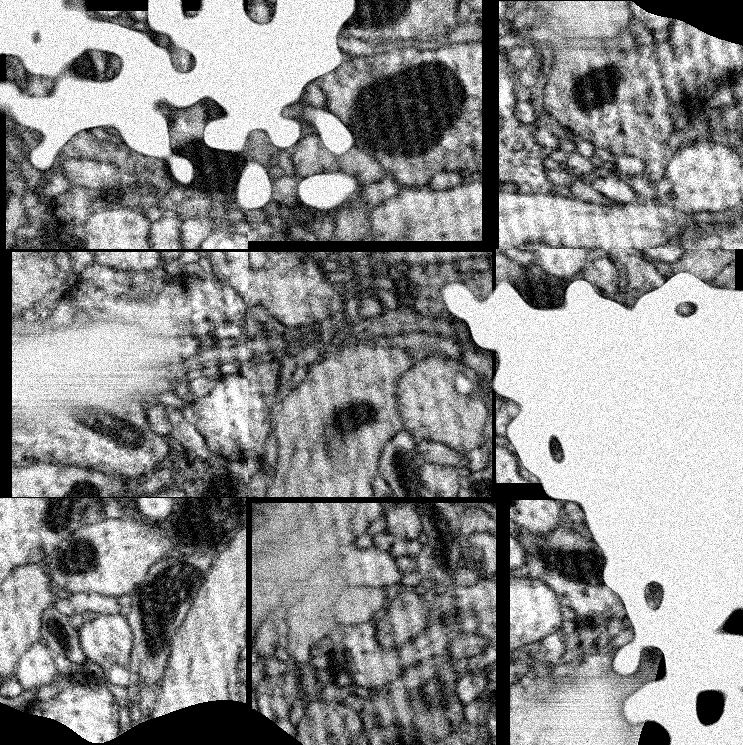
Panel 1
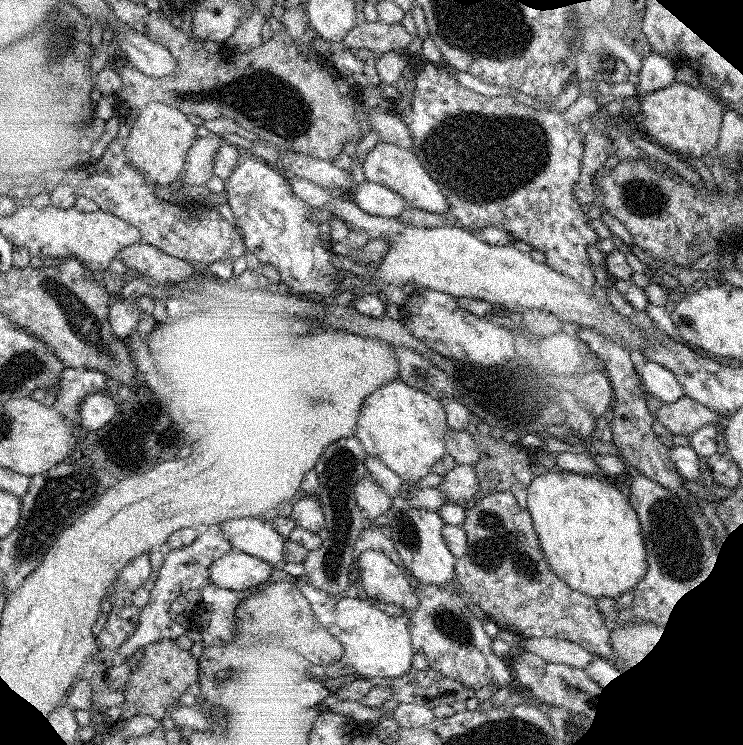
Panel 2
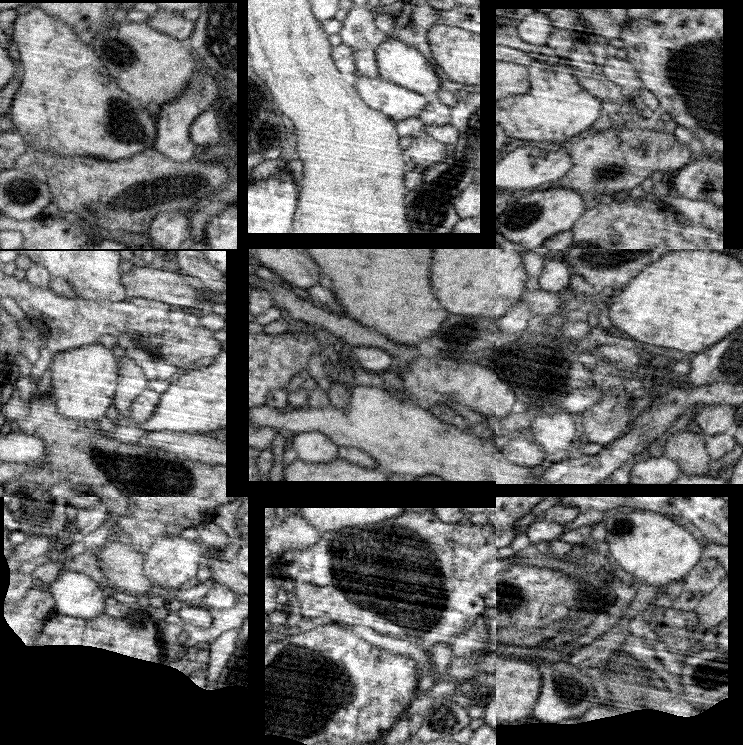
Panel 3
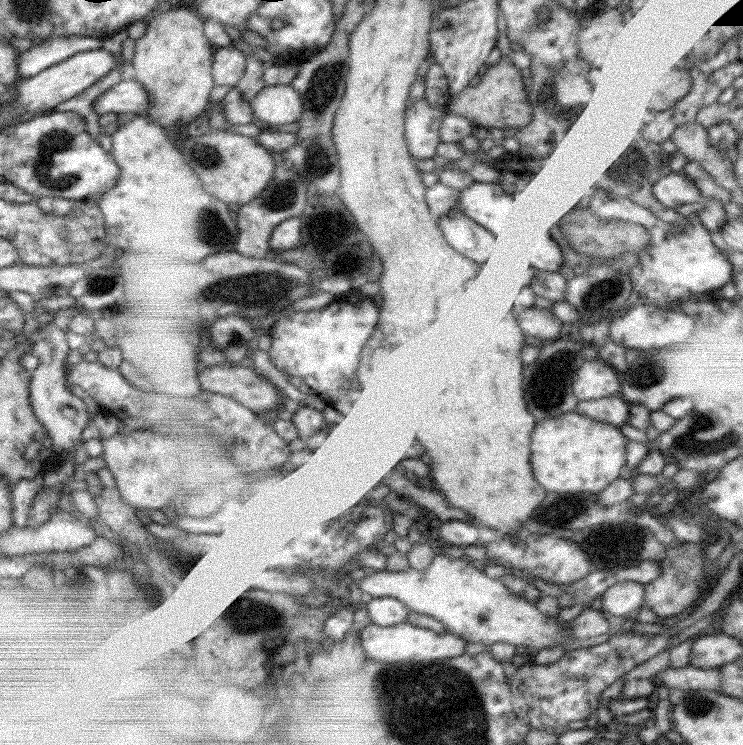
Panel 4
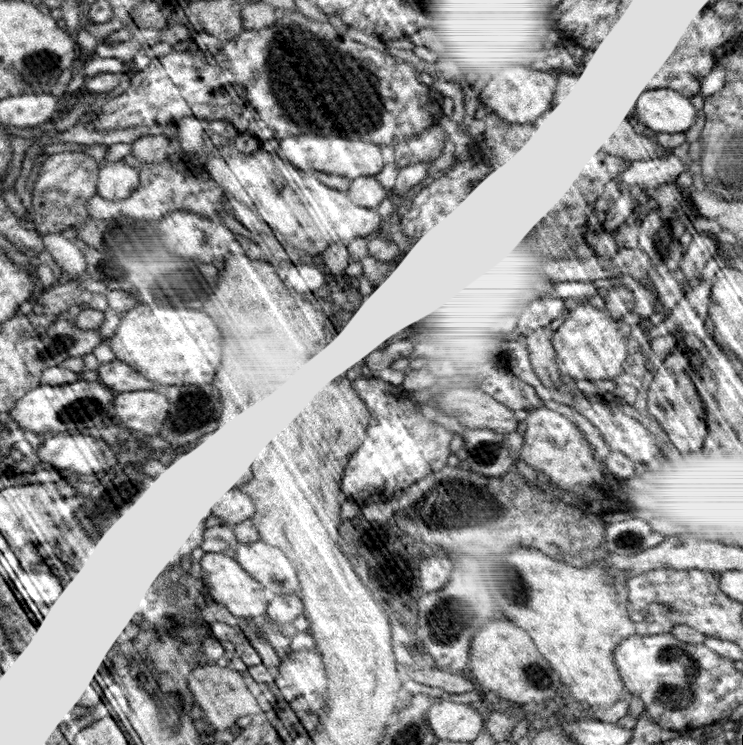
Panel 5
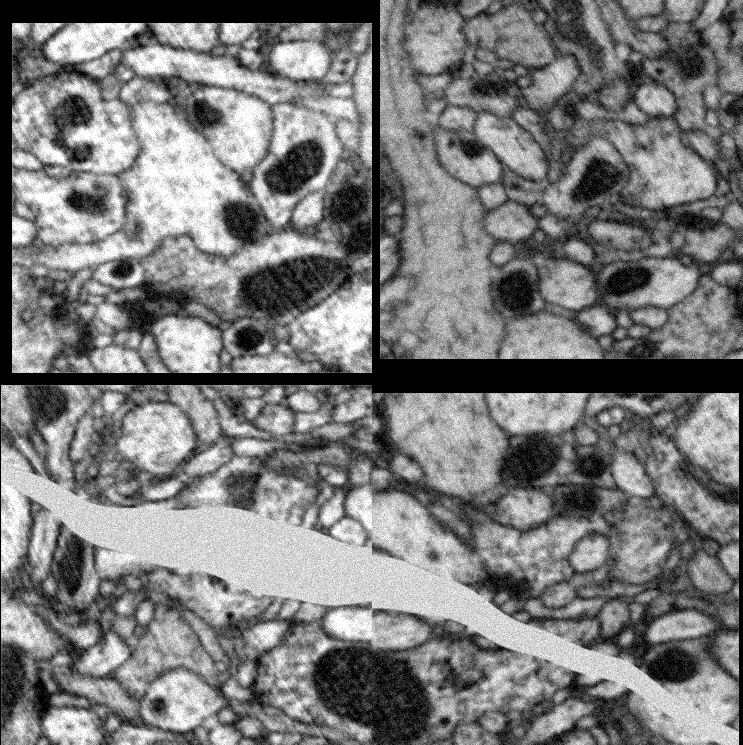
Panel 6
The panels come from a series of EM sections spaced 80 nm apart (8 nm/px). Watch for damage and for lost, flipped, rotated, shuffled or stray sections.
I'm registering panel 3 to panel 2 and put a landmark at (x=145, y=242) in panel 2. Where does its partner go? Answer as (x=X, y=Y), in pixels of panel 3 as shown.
(x=130, y=297)

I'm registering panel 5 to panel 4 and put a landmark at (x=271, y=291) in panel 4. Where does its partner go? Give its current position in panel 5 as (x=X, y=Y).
(x=446, y=505)

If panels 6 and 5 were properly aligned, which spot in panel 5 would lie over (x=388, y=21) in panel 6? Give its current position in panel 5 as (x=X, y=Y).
(x=349, y=711)

